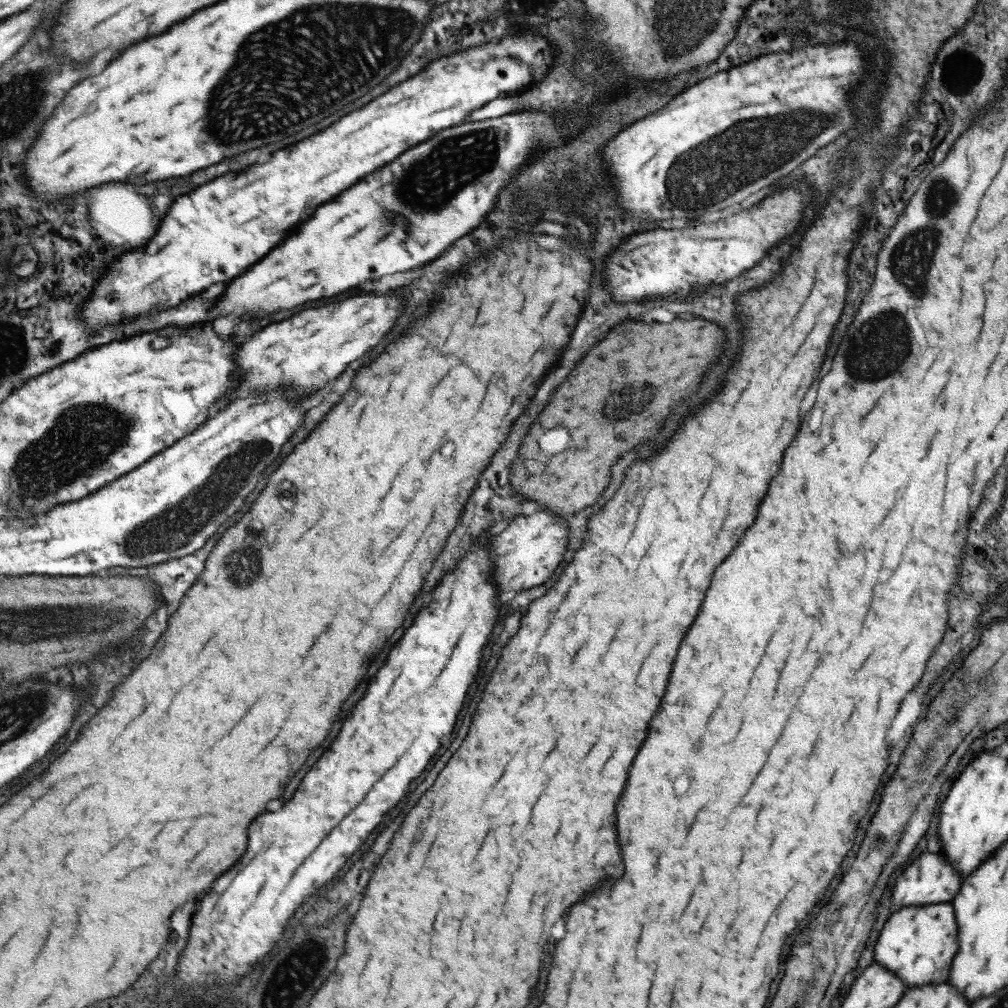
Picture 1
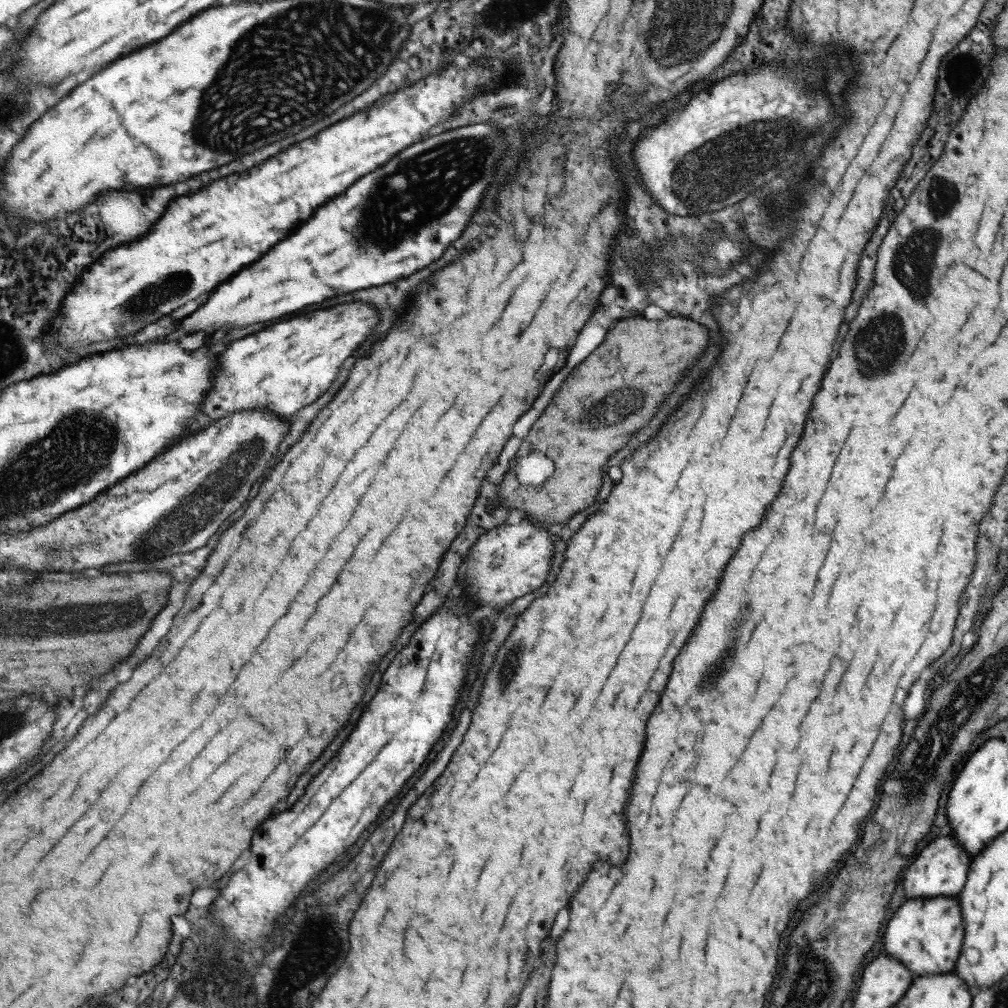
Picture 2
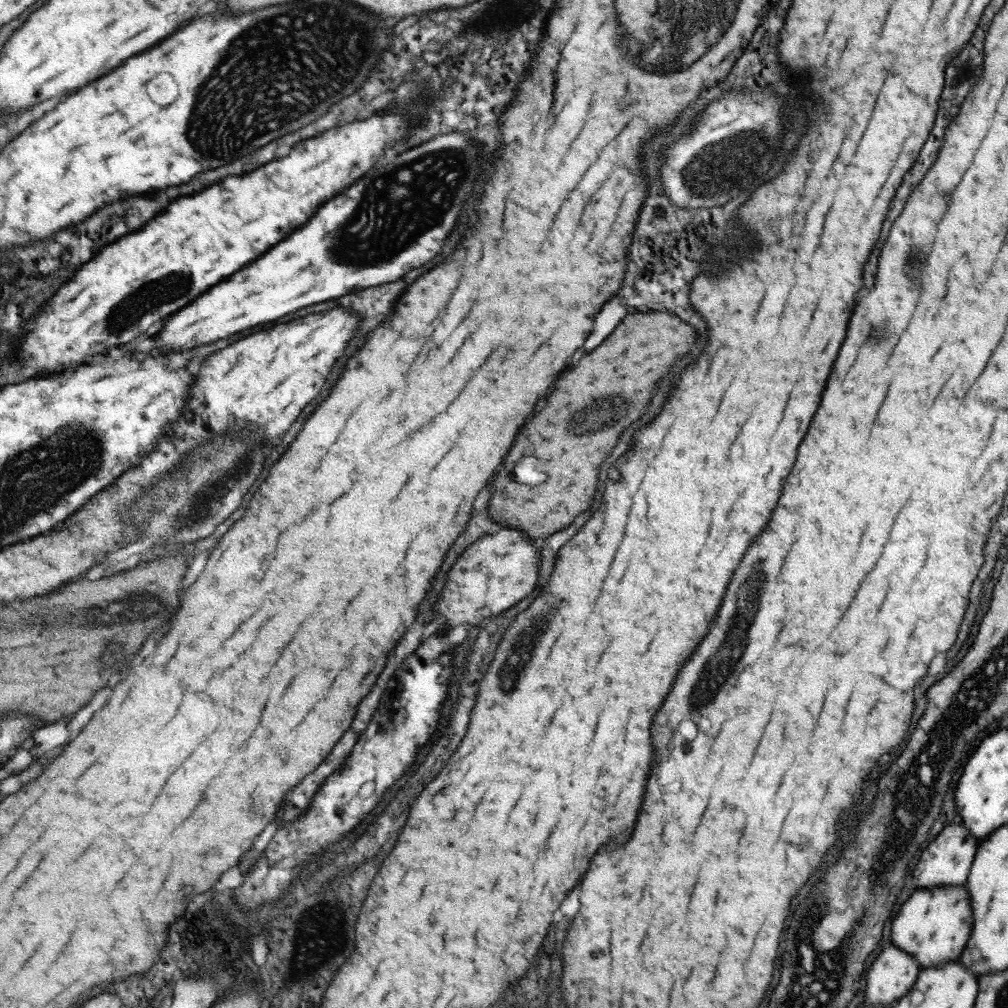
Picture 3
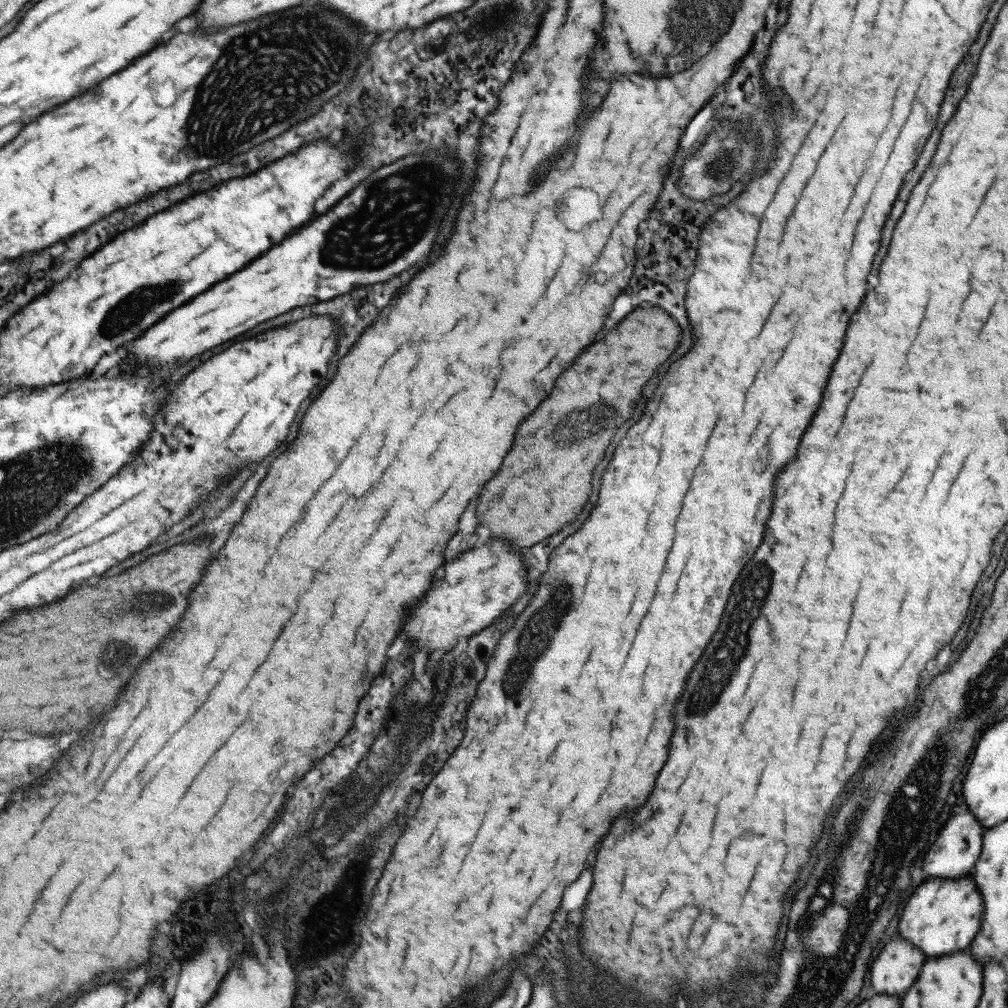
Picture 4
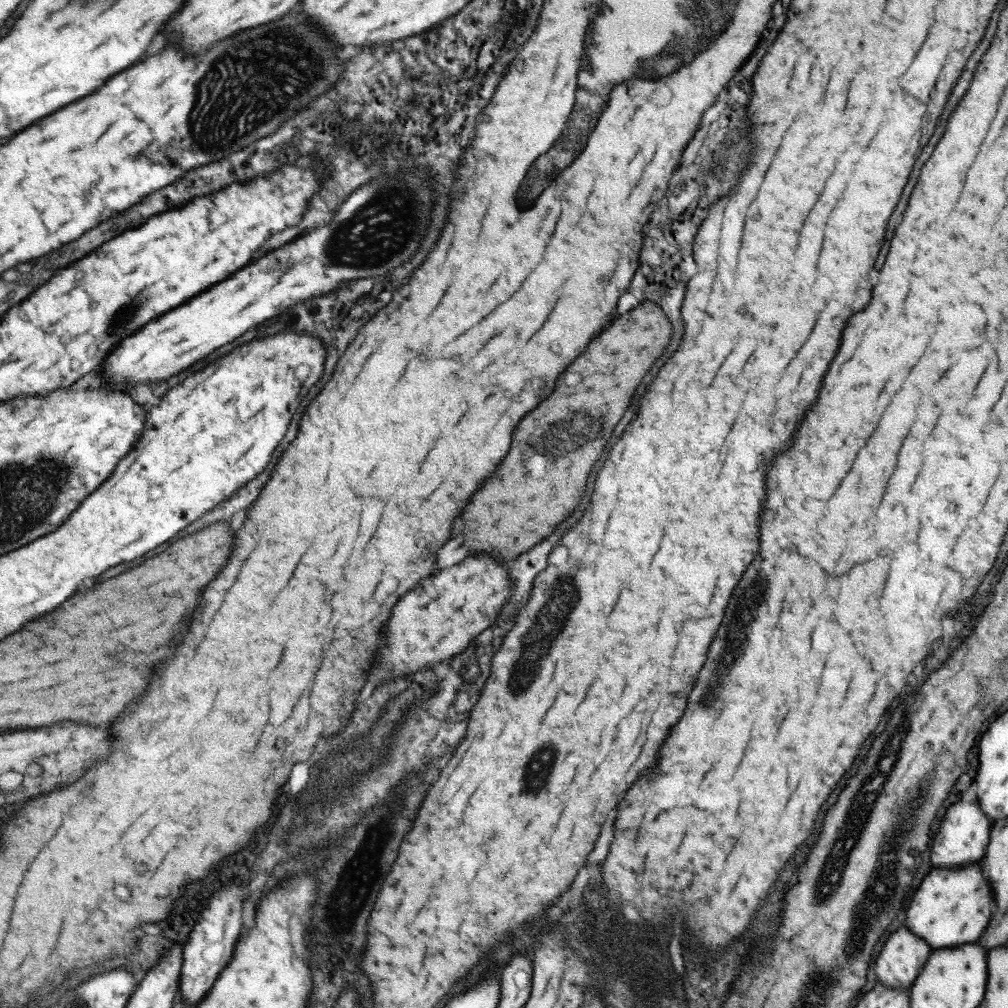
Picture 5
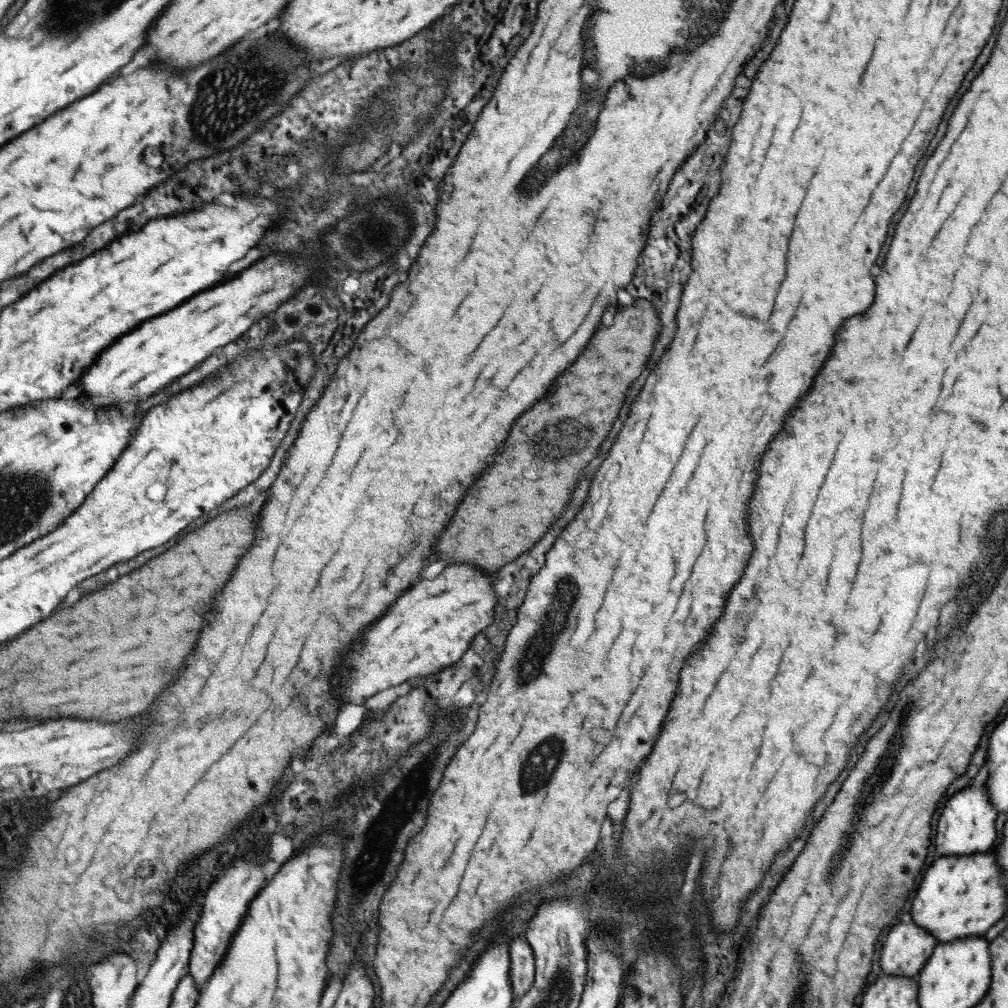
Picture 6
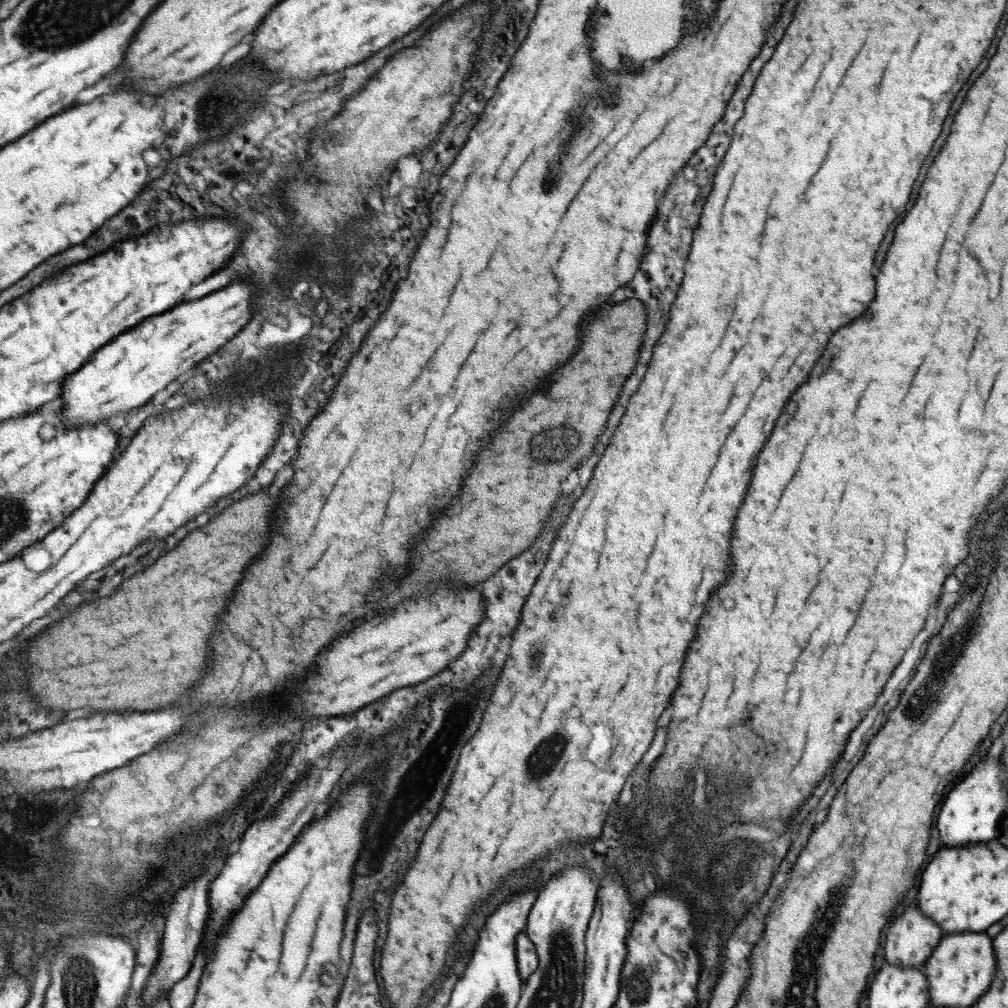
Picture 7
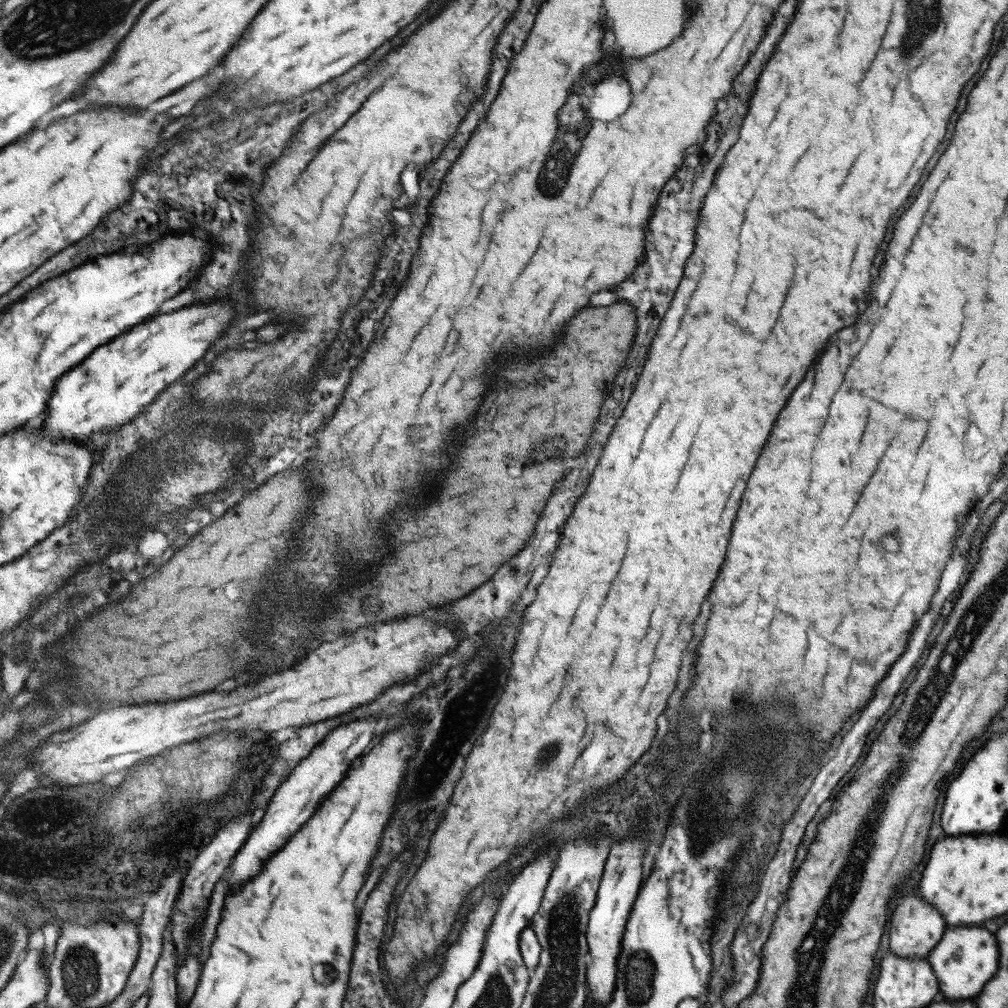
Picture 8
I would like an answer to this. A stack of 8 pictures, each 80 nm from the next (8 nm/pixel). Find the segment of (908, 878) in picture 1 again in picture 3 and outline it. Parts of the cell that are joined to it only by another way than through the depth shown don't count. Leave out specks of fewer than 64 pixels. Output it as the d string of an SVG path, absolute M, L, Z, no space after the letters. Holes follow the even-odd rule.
M961 821L942 828L935 839L920 851L920 857L913 869L913 885L915 889L934 889L937 887L958 887L966 882L969 869L978 847L977 840Z

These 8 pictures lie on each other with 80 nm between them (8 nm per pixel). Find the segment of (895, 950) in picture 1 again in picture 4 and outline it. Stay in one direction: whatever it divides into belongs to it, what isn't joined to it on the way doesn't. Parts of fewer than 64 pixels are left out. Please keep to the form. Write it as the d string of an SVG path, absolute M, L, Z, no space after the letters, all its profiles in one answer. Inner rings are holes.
M971 874L958 879L924 879L910 896L903 898L903 903L897 922L898 934L920 948L925 958L967 948L981 924L981 895Z

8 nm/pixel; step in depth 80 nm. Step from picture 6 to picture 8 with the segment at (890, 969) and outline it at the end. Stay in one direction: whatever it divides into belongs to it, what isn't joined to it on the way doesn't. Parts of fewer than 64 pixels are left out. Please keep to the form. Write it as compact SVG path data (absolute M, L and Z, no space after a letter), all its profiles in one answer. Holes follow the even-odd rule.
M907 892L902 896L900 894L896 899L894 909L891 908L891 916L889 916L888 950L900 957L925 957L939 942L946 927L945 919L941 913L919 893Z

